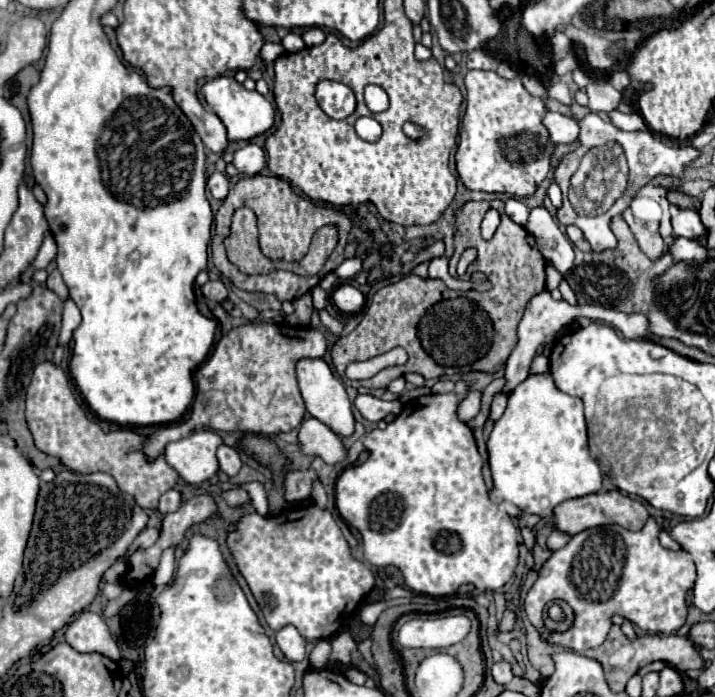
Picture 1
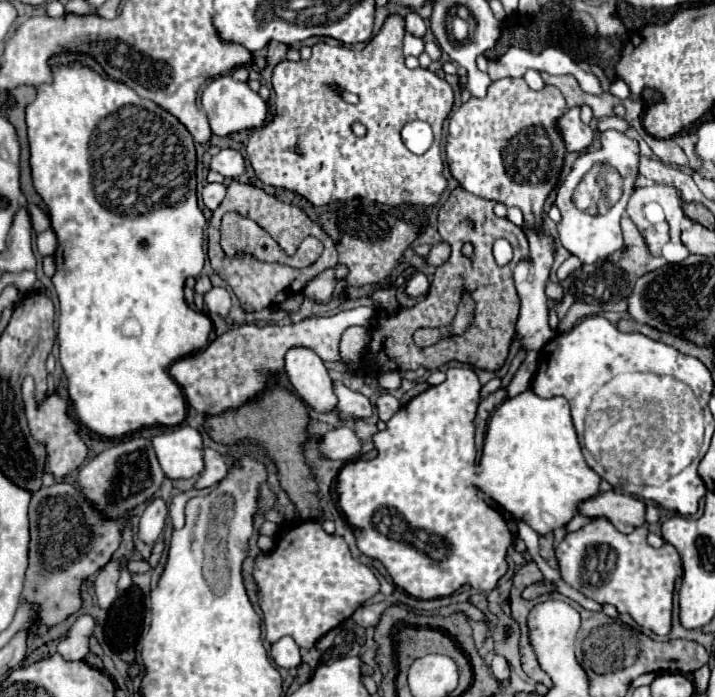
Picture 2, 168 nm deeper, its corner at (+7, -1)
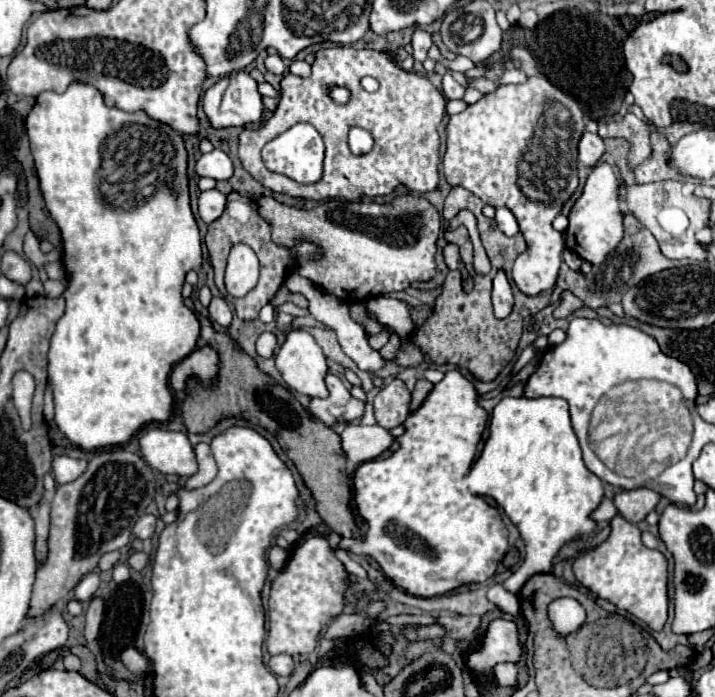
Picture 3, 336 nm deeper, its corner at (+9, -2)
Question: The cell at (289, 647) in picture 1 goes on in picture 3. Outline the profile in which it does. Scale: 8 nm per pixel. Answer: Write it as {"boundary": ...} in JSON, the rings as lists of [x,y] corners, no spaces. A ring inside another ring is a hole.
{"boundary":[[[279,653],[279,655],[273,655],[271,661],[269,661],[269,667],[275,675],[291,675],[293,671],[293,657],[287,655],[287,653]]]}

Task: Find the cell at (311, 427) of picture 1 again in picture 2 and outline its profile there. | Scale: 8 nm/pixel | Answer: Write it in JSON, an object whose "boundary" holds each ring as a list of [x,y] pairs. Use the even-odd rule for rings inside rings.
{"boundary":[[[349,426],[335,428],[319,440],[319,450],[331,460],[353,460],[361,452],[361,438]]]}

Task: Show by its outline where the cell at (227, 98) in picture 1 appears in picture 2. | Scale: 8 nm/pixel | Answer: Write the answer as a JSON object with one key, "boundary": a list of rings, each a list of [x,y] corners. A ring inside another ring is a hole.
{"boundary":[[[231,74],[213,78],[207,84],[207,88],[203,90],[201,104],[207,112],[209,126],[211,126],[213,134],[217,134],[217,136],[227,136],[227,134],[233,134],[233,132],[259,128],[259,126],[263,126],[263,122],[267,118],[267,102],[257,92],[253,92],[247,82],[235,80]]]}

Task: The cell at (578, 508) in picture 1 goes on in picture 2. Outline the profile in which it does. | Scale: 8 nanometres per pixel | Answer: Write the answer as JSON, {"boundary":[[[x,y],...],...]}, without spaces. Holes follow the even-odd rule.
{"boundary":[[[603,492],[579,506],[583,516],[607,518],[617,530],[629,534],[645,522],[645,502],[625,492]]]}

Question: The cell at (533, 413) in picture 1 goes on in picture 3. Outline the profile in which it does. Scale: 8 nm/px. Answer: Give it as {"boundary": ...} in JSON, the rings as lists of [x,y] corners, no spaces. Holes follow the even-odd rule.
{"boundary":[[[503,397],[493,409],[489,423],[489,439],[485,441],[479,459],[475,461],[475,465],[467,475],[467,485],[473,495],[493,497],[497,505],[503,507],[507,517],[517,525],[525,541],[527,557],[523,565],[503,583],[503,587],[511,593],[517,593],[529,575],[551,573],[553,559],[559,553],[559,549],[565,543],[573,541],[577,535],[595,529],[595,521],[589,515],[603,499],[603,483],[597,475],[593,475],[585,467],[581,459],[581,447],[577,443],[577,437],[569,421],[569,405],[565,399],[559,397],[539,397],[539,399]]]}

